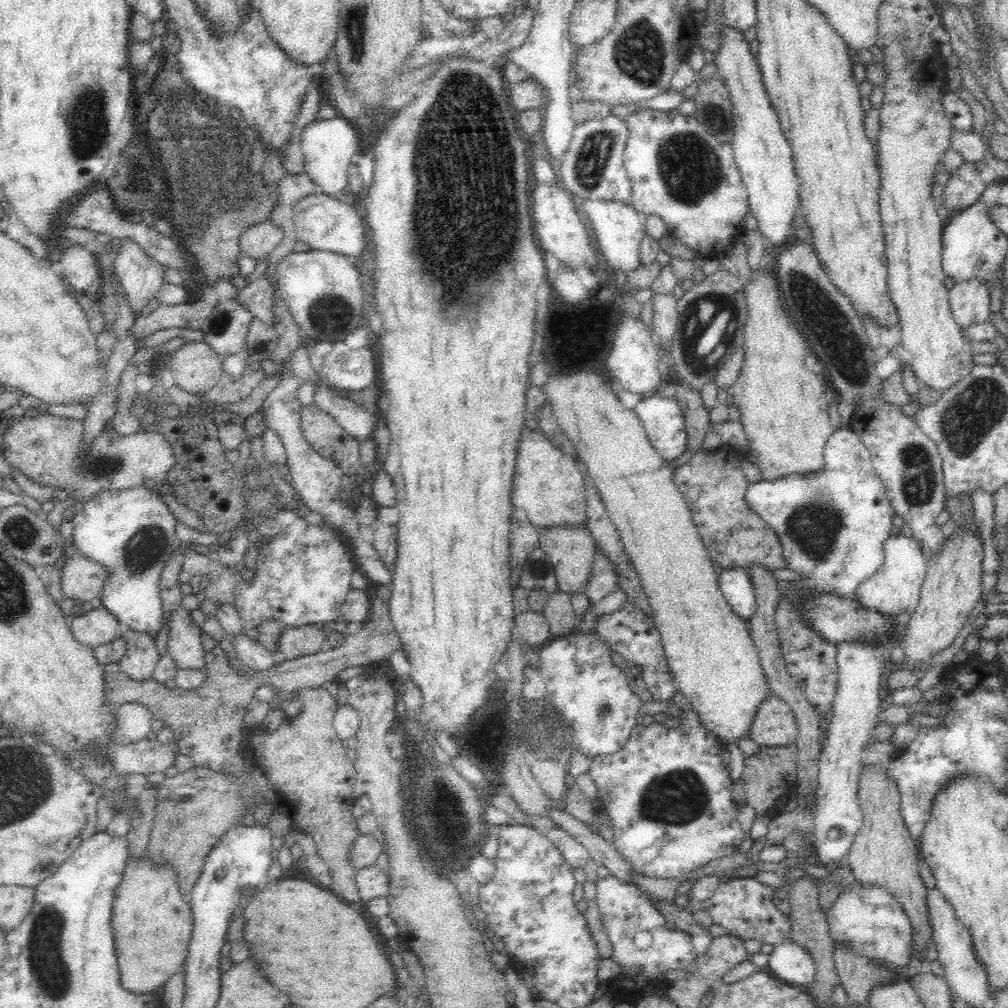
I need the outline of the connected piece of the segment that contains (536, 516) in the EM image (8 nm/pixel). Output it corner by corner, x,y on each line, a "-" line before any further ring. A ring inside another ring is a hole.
524,426
520,430
520,440
516,448
516,464
514,478
512,478
511,503
516,508
526,511
527,519
537,529
550,528
550,526
580,526
585,524
587,508
585,501
585,486
583,476
576,463
562,451
539,429
529,429

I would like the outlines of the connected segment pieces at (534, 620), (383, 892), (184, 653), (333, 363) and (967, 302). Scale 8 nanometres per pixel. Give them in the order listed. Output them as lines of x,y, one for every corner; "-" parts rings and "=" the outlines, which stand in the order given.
530,608
516,616
513,630
522,642
529,644
532,649
543,645
552,635
543,613
536,613
=
382,860
374,865
357,869
355,876
356,887
362,901
370,901
374,898
387,897
390,892
390,878
381,869
=
180,604
168,614
167,654
172,657
178,669
198,670
205,664
205,650
201,644
201,627
192,620
190,611
=
337,341
323,359
321,370
325,382
332,388
362,390
376,380
376,362
369,347
351,350
343,341
=
973,279
954,283
954,287
949,290
952,315
961,331
989,320
991,313
989,289
988,284

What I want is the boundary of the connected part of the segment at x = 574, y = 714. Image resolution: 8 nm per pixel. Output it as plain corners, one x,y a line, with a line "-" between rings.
594,630
590,634
575,631
557,637
548,646
544,645
540,652
537,651
540,657
538,669
547,688
543,703
552,706
561,720
571,725
572,749
592,758
619,752
630,739
632,729
641,722
638,710
642,708
643,701
630,688
625,672
612,661
612,651

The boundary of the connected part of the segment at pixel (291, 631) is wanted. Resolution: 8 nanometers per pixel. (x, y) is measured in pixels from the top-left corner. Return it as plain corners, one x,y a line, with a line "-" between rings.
320,624
284,627
277,650
285,660
311,655
326,648
327,635
328,632
324,633

